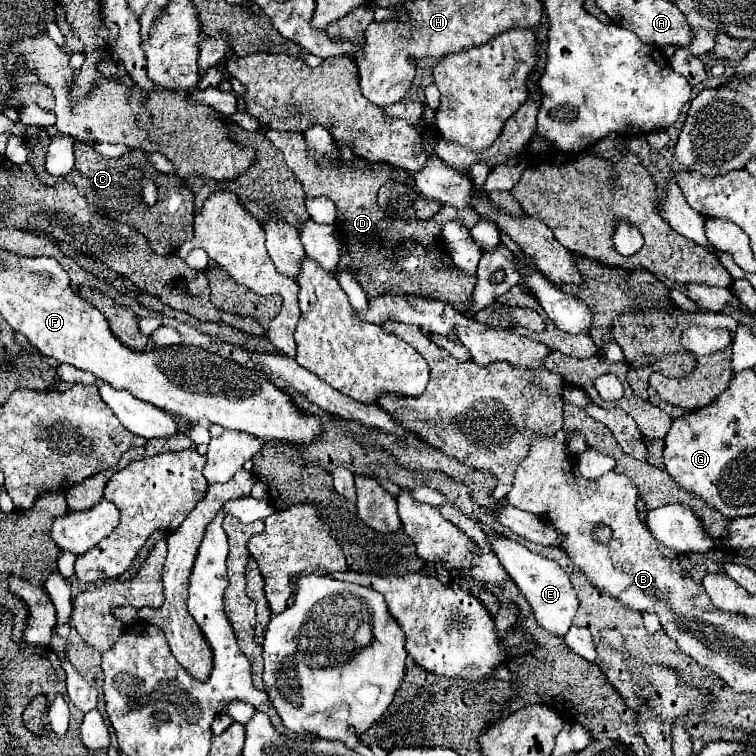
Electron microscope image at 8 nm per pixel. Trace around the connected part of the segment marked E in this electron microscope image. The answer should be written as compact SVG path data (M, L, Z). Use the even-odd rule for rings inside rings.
M488 534L488 538L492 542L494 554L498 556L502 566L510 574L510 578L516 582L516 586L520 588L520 592L524 594L524 598L532 606L536 622L544 630L548 630L550 634L556 634L556 636L564 638L564 634L572 626L572 618L574 618L574 614L578 610L578 598L574 594L574 588L572 588L566 572L554 560L544 558L540 554L534 554L528 548L524 548L522 544L510 540L510 538L492 536L492 534Z

